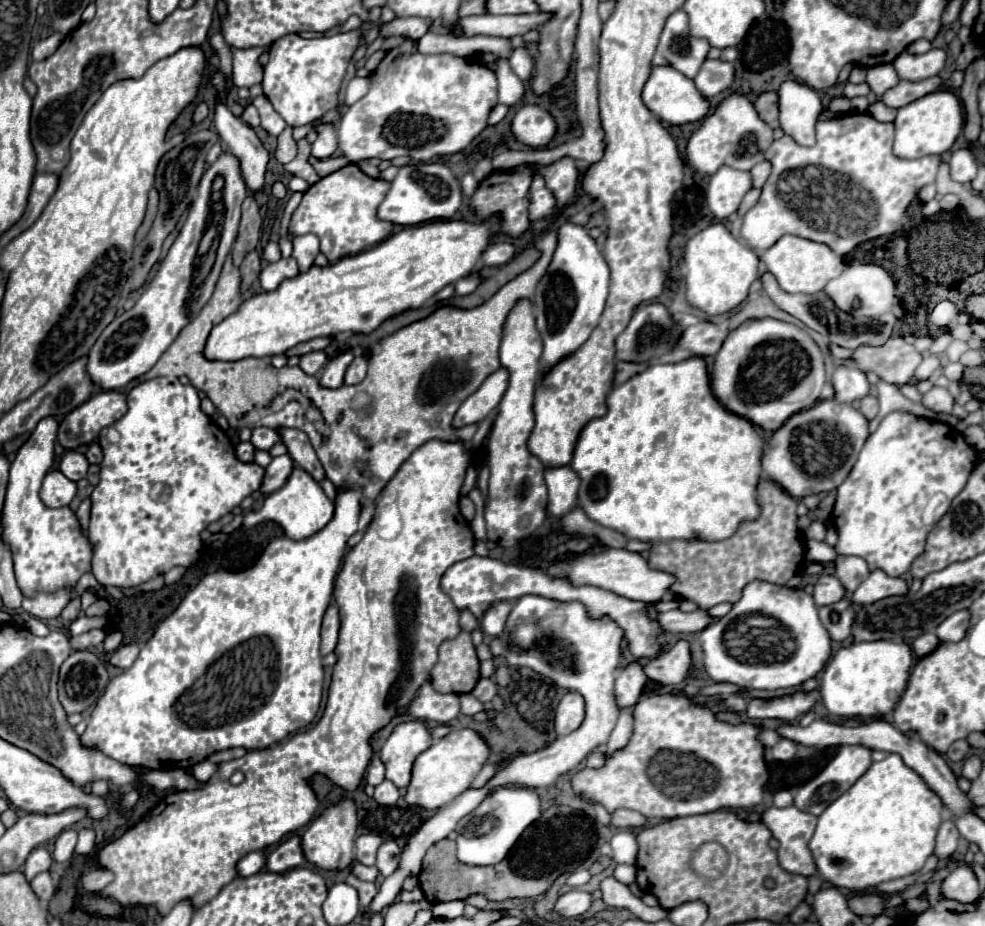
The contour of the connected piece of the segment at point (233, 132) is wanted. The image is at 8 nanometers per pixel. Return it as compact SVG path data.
M219 105L215 109L215 127L225 149L239 159L239 167L247 187L251 191L263 189L269 153L255 131L241 117L235 117L227 109L227 105Z

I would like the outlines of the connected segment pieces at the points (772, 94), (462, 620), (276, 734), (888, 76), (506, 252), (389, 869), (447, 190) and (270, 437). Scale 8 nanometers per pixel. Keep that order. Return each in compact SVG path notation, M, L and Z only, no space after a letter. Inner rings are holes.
M767 91L767 93L761 93L755 101L755 109L759 113L759 117L773 129L779 127L779 97L777 97L777 91Z
M459 609L459 625L461 629L473 631L477 627L477 619L473 617L473 613L469 613L469 609Z
M345 489L345 491L337 491L337 499L335 499L335 517L331 519L331 523L321 529L319 533L301 539L301 541L293 541L289 537L279 537L275 541L271 541L267 545L267 549L263 551L263 555L259 557L259 561L251 567L243 571L232 572L218 570L206 574L199 585L189 591L183 601L179 603L179 607L165 617L159 627L155 629L153 637L145 643L145 647L141 649L137 661L133 663L131 669L119 673L117 677L113 677L105 689L105 693L97 699L95 709L89 715L87 721L87 729L81 735L81 743L85 747L95 747L101 753L105 753L107 757L131 765L131 767L147 767L147 769L189 769L193 765L197 765L199 761L207 759L209 755L223 751L223 749L231 749L231 747L245 747L245 749L265 749L273 743L279 743L281 739L285 739L289 733L309 725L319 709L321 703L321 687L323 687L323 665L321 665L321 653L319 653L319 631L321 631L321 619L325 609L331 603L333 597L333 583L335 583L335 575L341 567L341 559L345 555L345 545L347 539L357 531L357 523L359 523L359 515L361 515L361 503L359 503L359 493Z
M891 63L887 65L875 65L875 67L869 67L867 69L867 85L873 89L873 93L881 99L881 95L891 89L893 85L897 85L899 81L899 75L897 71L893 69Z
M495 243L495 245L489 245L487 251L483 253L481 261L485 265L505 265L515 253L515 245L513 243Z
M385 841L377 851L377 869L383 877L389 877L399 863L399 845L395 841Z
M411 163L399 169L387 197L379 207L379 219L395 225L419 225L433 219L451 219L461 205L461 187L443 163Z
M255 427L253 429L251 443L255 445L255 449L269 451L277 441L281 441L281 433L277 429L269 429L269 427Z

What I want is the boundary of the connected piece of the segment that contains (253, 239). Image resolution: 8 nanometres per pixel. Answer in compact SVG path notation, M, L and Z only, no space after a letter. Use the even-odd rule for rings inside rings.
M249 195L249 197L243 201L241 227L239 227L239 235L237 235L237 241L233 243L233 251L231 251L235 265L241 265L243 257L255 249L255 245L259 243L259 235L261 235L259 205L257 205L255 199Z

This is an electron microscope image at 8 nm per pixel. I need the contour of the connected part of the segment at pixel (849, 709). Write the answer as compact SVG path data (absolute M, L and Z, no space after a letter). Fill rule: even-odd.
M871 641L853 643L837 651L821 675L821 697L831 715L839 717L881 717L891 713L905 691L913 665L913 651L905 643Z

